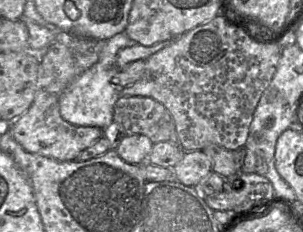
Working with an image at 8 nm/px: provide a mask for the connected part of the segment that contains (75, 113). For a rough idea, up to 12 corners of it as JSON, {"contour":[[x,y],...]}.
{"contour":[[125,32],[103,42],[98,62],[60,96],[64,120],[102,130],[120,97],[116,56],[137,43]]}

